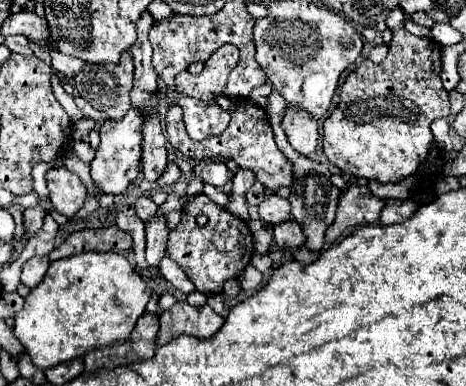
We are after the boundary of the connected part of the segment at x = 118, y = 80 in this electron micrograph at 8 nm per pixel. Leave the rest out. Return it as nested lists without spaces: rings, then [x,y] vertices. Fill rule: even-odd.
[[[122,54],[118,64],[86,64],[82,70],[82,98],[110,120],[124,118],[130,108],[134,80],[132,54]]]

